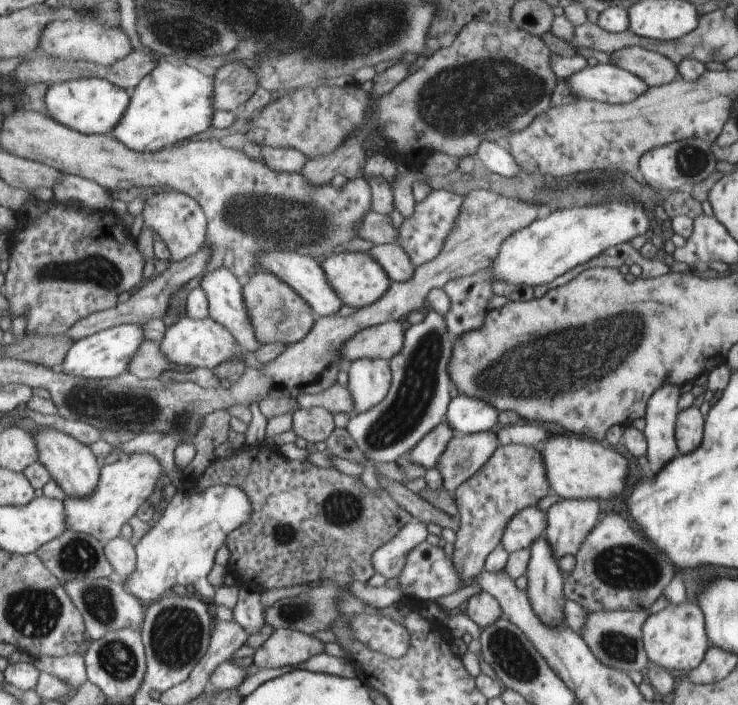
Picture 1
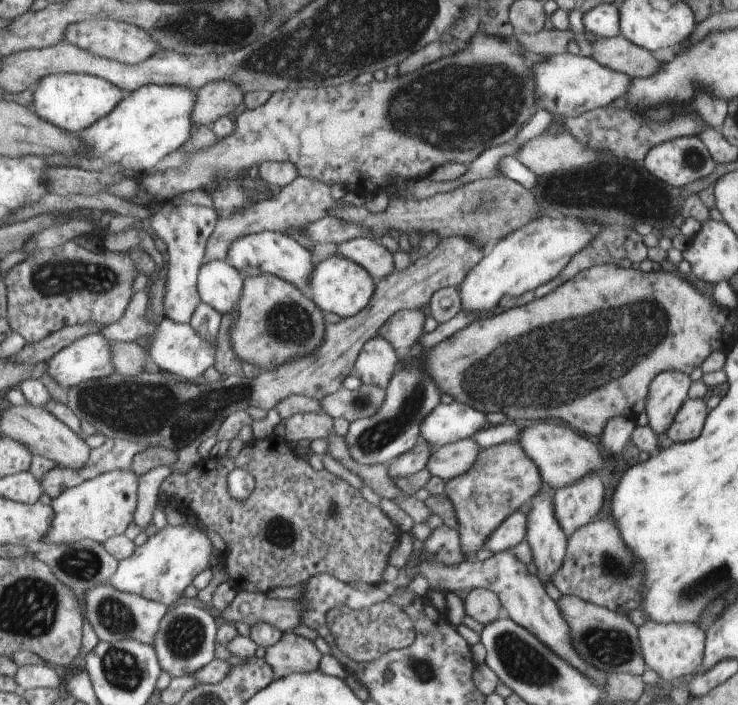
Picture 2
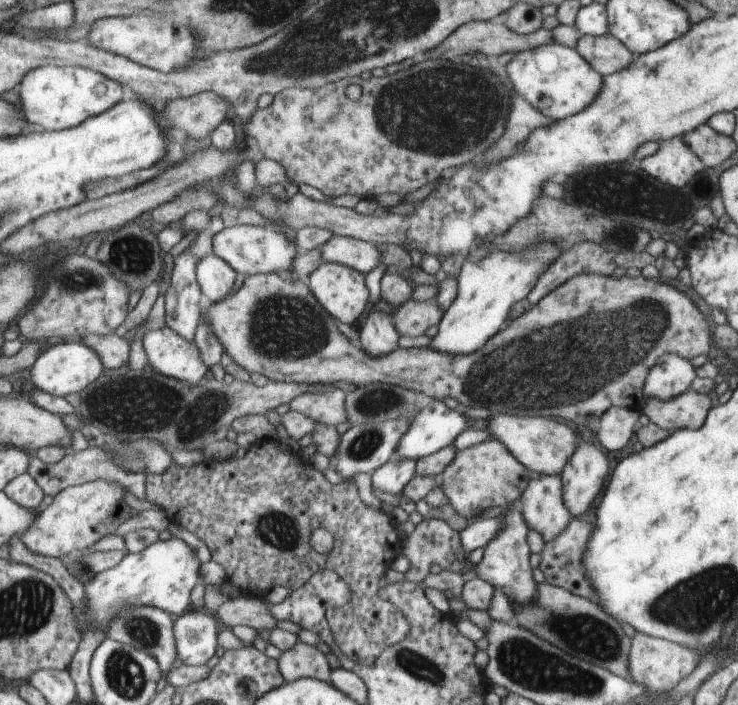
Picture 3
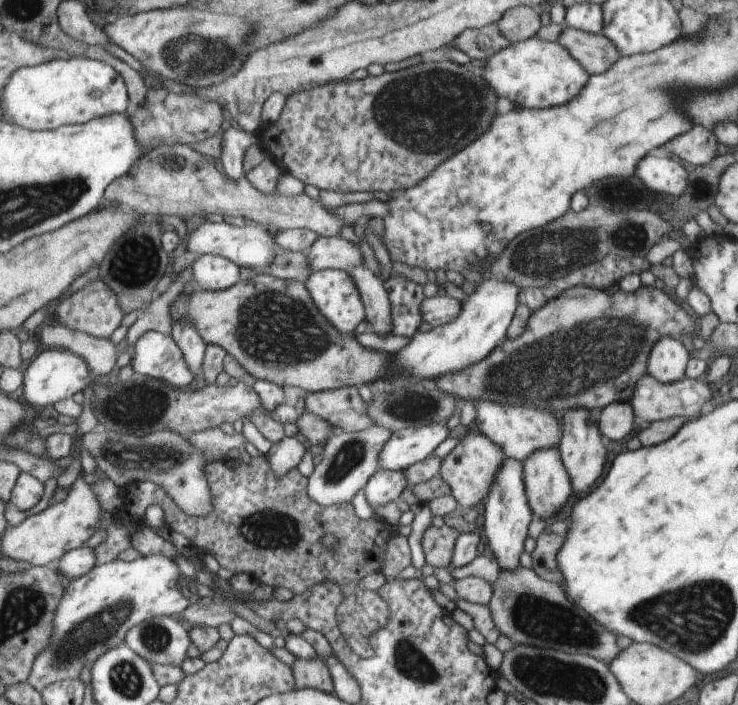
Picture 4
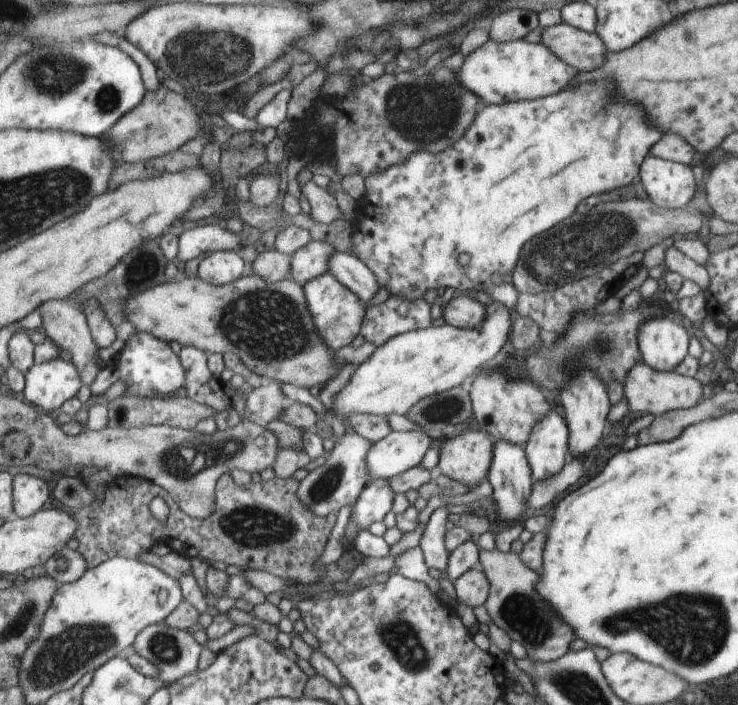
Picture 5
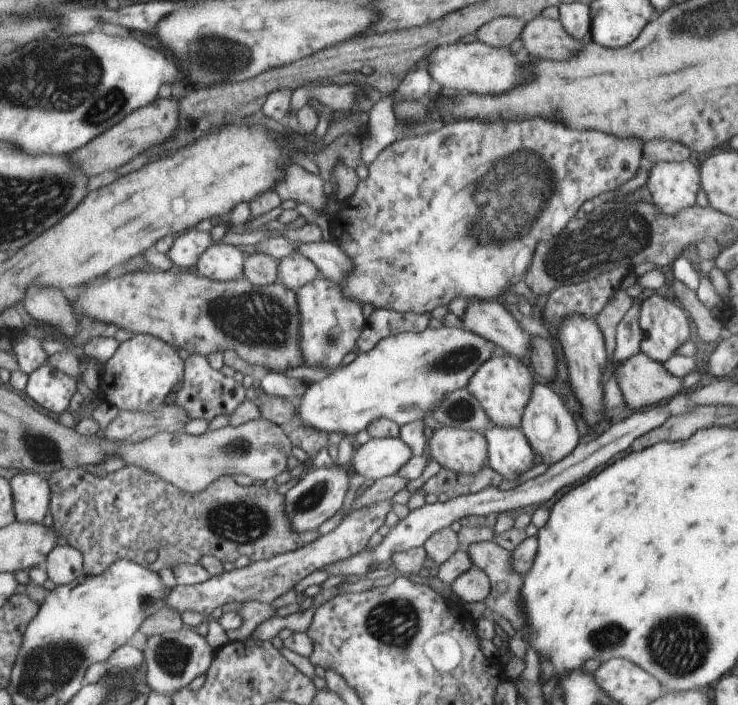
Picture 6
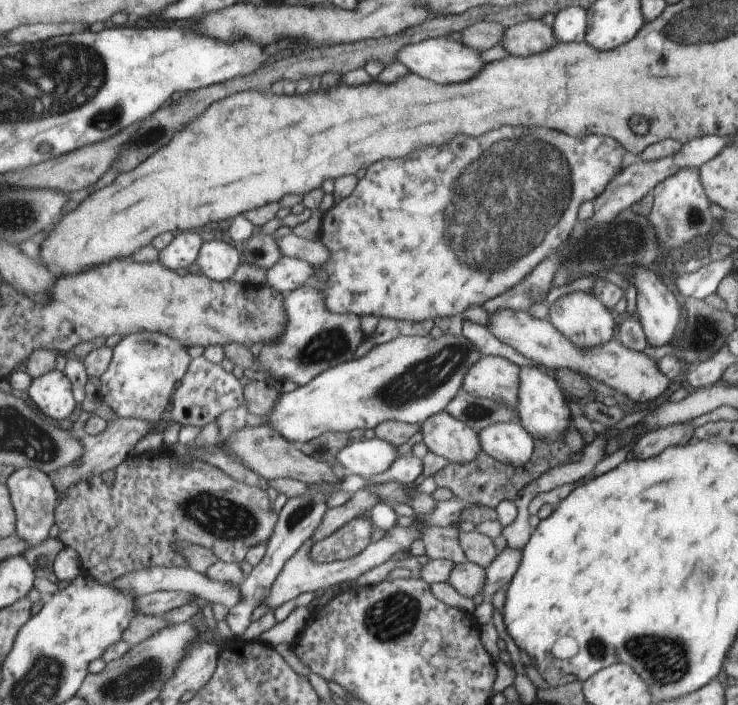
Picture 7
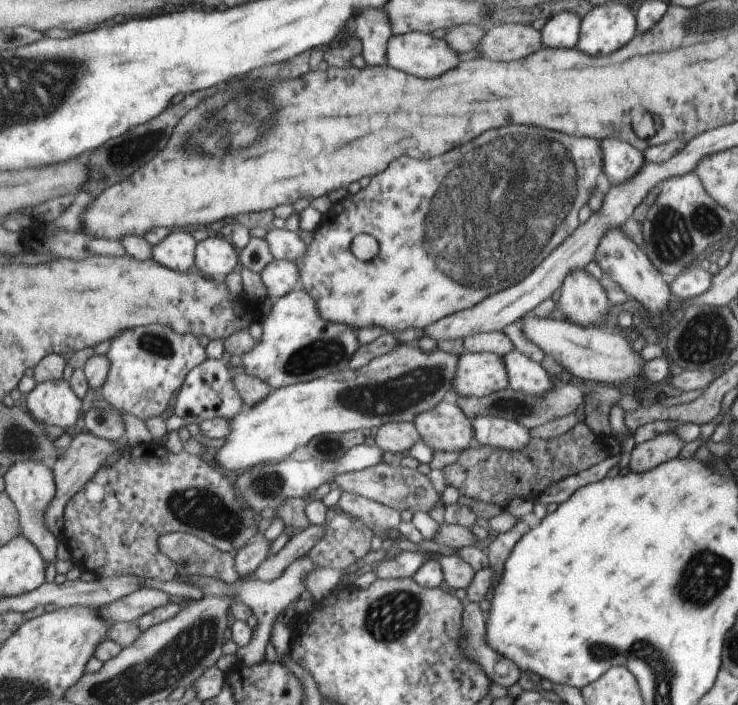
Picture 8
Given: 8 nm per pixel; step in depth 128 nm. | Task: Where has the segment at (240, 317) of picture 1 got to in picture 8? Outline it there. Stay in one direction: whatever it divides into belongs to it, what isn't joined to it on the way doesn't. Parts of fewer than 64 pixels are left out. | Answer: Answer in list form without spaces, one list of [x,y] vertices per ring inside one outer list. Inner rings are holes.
[[[215,236],[198,242],[195,253],[195,266],[213,279],[229,276],[237,264],[237,254],[229,242]]]

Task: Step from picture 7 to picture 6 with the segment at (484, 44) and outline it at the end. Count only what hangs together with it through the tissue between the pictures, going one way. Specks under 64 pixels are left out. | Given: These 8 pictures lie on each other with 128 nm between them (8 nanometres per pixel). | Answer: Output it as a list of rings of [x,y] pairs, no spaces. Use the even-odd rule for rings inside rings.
[[[499,16],[487,21],[476,30],[477,41],[492,47],[509,47],[509,44],[520,36],[525,23],[521,18]]]

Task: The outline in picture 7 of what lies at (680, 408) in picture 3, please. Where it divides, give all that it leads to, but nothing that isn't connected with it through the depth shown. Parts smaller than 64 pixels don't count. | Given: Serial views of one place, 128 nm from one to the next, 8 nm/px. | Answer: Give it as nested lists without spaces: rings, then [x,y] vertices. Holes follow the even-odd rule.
[[[497,309],[487,316],[485,328],[507,346],[515,349],[527,360],[553,371],[558,368],[568,368],[577,373],[582,372],[591,378],[613,388],[619,398],[629,398],[633,402],[649,402],[655,400],[667,386],[669,380],[658,369],[656,361],[645,355],[643,351],[632,351],[620,342],[607,341],[591,349],[575,348],[551,323],[544,319],[536,319],[526,311]]]

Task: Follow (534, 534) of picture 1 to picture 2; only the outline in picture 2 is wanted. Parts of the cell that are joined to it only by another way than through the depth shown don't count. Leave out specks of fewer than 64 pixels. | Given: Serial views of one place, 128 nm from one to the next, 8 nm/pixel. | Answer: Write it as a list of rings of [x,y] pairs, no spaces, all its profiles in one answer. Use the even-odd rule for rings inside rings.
[[[515,512],[505,518],[485,540],[483,548],[489,551],[501,552],[507,548],[513,548],[522,542],[525,537],[525,515]]]

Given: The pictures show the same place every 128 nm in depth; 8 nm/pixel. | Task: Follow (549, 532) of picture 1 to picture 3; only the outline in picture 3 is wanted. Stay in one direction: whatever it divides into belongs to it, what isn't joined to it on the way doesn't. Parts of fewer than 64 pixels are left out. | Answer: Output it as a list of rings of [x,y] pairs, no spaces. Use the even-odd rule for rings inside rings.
[[[585,435],[578,442],[578,448],[563,468],[560,478],[562,481],[562,498],[565,500],[566,509],[569,511],[571,518],[580,517],[597,498],[599,490],[603,488],[603,480],[607,476],[607,462],[601,453],[600,448],[585,443]]]

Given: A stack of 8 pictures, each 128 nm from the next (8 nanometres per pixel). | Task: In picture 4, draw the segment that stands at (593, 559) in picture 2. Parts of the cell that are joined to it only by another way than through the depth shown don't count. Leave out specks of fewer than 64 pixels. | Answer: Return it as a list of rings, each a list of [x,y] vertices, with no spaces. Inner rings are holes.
[[[549,520],[535,540],[535,547],[530,554],[531,570],[539,578],[558,583],[559,586],[564,582],[564,578],[559,570],[556,554],[565,542],[567,531],[568,524],[565,520]]]

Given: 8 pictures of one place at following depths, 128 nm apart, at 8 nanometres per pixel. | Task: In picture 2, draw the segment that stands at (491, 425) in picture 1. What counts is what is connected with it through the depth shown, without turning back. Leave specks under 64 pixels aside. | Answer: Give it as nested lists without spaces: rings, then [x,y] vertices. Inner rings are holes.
[[[459,402],[439,404],[427,414],[419,426],[419,439],[425,440],[432,449],[455,440],[465,439],[488,425],[485,413]]]

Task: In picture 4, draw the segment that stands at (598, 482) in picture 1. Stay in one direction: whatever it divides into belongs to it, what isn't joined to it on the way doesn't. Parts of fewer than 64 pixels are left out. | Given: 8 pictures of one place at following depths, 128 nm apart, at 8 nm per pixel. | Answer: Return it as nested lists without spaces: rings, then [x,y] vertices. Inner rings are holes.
[[[473,401],[475,418],[472,429],[481,435],[486,435],[491,442],[498,444],[507,459],[522,462],[531,453],[541,449],[551,449],[560,444],[562,432],[559,432],[557,420],[549,410],[539,410],[533,407],[509,406],[487,401]]]

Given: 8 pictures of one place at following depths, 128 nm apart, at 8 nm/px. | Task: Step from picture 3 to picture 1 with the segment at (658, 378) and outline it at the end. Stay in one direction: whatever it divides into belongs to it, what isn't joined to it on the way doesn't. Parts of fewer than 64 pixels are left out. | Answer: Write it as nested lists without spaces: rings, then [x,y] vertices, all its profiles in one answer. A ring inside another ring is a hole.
[[[661,384],[651,394],[645,411],[645,428],[642,434],[646,441],[647,462],[651,474],[657,474],[671,458],[678,454],[674,426],[678,415],[678,390],[675,384]]]

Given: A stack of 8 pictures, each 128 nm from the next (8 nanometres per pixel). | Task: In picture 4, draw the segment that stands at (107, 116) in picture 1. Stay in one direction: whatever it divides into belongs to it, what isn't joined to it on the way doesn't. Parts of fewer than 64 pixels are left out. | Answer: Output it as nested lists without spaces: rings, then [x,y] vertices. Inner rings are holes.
[[[81,57],[53,59],[20,68],[3,90],[1,106],[13,118],[13,122],[34,131],[80,125],[94,118],[132,112],[123,76],[105,62]]]

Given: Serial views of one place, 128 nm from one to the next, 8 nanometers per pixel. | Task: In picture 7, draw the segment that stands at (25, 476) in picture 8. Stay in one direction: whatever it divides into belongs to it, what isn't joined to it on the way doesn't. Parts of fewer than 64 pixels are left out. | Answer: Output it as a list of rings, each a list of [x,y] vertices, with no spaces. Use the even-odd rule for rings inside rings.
[[[23,467],[21,470],[14,471],[11,478],[8,478],[7,485],[17,513],[18,535],[23,537],[30,546],[45,542],[49,538],[51,526],[56,524],[55,509],[60,500],[59,490],[55,490],[46,471],[39,470],[38,467]]]

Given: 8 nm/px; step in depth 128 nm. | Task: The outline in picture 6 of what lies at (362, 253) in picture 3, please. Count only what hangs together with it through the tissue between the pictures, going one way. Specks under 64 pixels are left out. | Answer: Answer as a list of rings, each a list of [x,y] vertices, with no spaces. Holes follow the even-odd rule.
[[[293,251],[280,258],[277,267],[277,282],[297,292],[298,288],[319,276],[318,268],[305,255]]]

